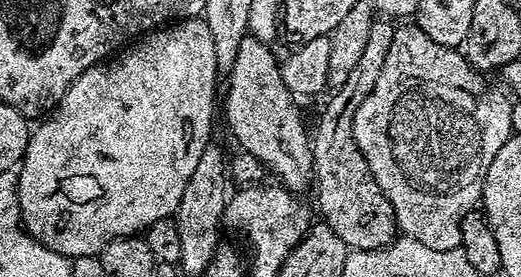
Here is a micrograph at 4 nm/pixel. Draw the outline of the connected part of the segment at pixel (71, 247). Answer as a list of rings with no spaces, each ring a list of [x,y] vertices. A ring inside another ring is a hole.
[[[199,17],[180,19],[166,27],[160,27],[136,40],[130,47],[124,48],[118,55],[89,67],[65,91],[58,105],[50,110],[48,121],[40,120],[34,126],[29,147],[17,169],[17,199],[19,200],[19,219],[23,222],[29,236],[49,249],[66,257],[81,255],[98,255],[103,248],[117,237],[134,237],[142,234],[157,219],[171,217],[177,211],[177,203],[181,203],[181,194],[185,192],[185,183],[189,183],[189,175],[197,167],[197,159],[201,159],[201,151],[212,140],[211,120],[217,117],[217,93],[215,97],[215,77],[220,76],[217,67],[217,51],[213,47],[213,34],[207,22]]]

